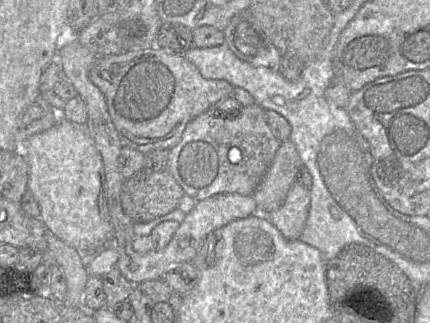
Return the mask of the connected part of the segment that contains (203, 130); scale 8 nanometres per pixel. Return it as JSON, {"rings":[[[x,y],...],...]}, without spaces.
{"rings":[[[260,105],[243,106],[238,114],[225,117],[206,111],[188,123],[180,142],[170,149],[168,171],[185,194],[196,201],[223,193],[252,195],[281,143],[273,135]]]}

